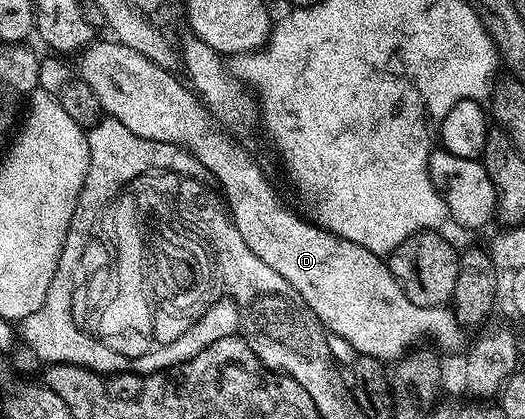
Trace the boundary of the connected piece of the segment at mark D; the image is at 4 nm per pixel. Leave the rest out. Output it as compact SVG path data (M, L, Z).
M92 40L78 54L77 68L89 83L93 95L97 95L97 103L101 103L104 114L110 120L129 127L133 135L150 141L161 141L168 147L174 147L180 141L191 148L191 153L219 180L218 188L221 190L222 200L225 202L226 212L231 221L241 231L241 239L245 239L245 247L261 259L261 263L269 263L281 279L289 282L289 287L305 299L309 311L317 315L317 319L332 337L345 339L355 348L356 354L361 357L372 357L384 363L394 363L420 343L433 343L443 345L446 341L455 341L459 337L461 324L450 308L434 305L433 307L417 307L405 295L402 285L391 273L384 258L378 257L358 241L341 239L327 229L320 229L310 220L298 217L289 209L285 209L274 189L267 182L258 165L250 155L237 145L224 126L213 116L210 109L199 100L198 96L182 80L178 81L170 72L170 68L153 63L153 59L145 59L133 47L125 47L120 41Z

